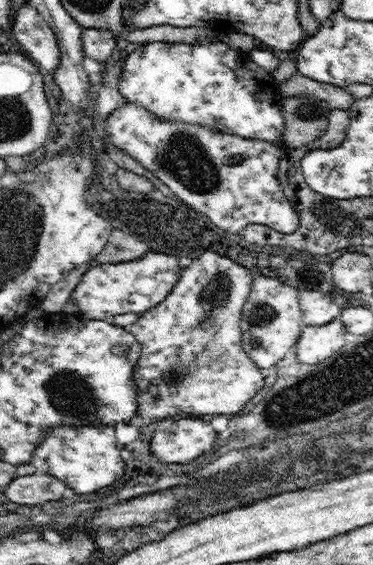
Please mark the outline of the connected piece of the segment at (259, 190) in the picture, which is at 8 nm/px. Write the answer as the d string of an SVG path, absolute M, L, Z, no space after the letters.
M133 102L114 110L105 120L105 128L104 142L110 142L130 154L144 168L153 172L180 200L203 212L212 225L232 234L242 233L248 224L262 224L284 234L292 234L298 228L299 216L277 179L284 149L282 139L274 144L267 140L244 139L237 135L220 133L209 126L162 120Z

